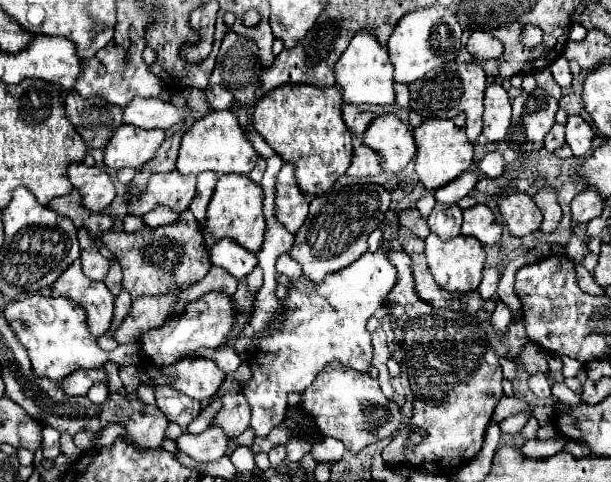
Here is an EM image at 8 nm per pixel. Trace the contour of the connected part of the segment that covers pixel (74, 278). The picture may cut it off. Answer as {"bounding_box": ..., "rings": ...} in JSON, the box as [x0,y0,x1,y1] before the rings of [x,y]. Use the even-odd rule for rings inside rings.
{"bounding_box":[51,261,113,337],"rings":[[[81,261],[73,263],[57,283],[51,287],[53,297],[69,297],[77,303],[83,303],[91,321],[91,333],[99,337],[109,329],[113,319],[113,295],[105,287],[103,281],[89,281],[81,271]]]}

